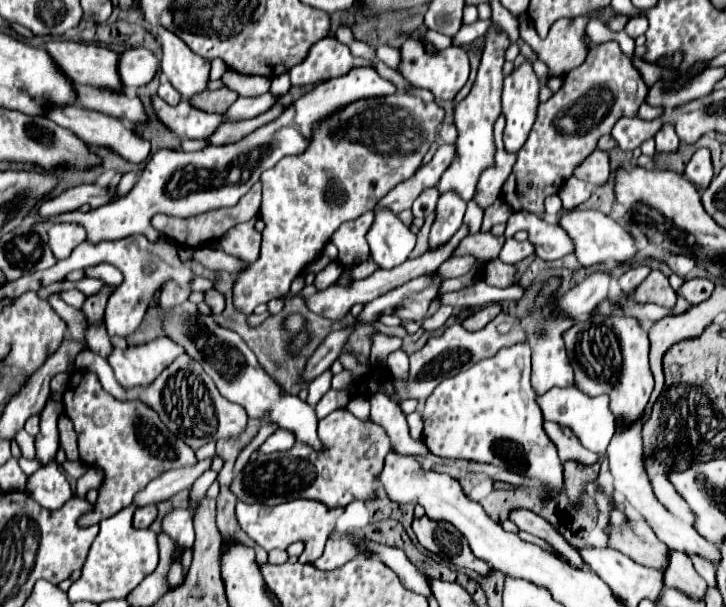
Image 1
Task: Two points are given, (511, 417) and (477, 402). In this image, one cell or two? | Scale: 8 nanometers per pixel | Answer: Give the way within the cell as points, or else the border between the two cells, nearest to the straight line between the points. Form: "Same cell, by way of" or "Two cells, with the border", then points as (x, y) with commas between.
Same cell, by way of (500, 403)

